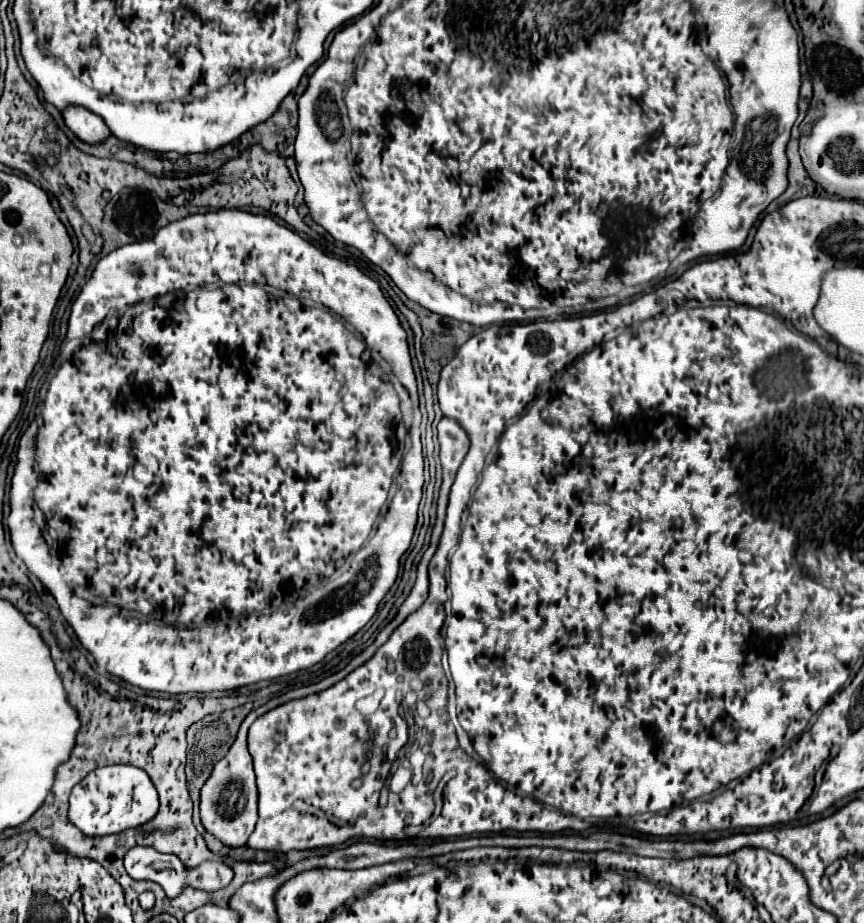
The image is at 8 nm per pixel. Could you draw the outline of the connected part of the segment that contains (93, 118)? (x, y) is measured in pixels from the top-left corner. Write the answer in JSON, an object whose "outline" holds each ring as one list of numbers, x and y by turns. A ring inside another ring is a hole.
{"outline":[[65,106,61,112,63,112,67,128,83,142,97,144,97,142,103,142,111,134,107,124,97,114,89,112,83,106]]}

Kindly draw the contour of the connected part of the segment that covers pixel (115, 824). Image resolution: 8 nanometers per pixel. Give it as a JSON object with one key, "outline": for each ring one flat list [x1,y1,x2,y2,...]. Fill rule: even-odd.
{"outline":[[103,766,87,774,69,796,69,818,87,836,117,834,125,828,145,824,155,816,159,798,149,776,135,766]]}

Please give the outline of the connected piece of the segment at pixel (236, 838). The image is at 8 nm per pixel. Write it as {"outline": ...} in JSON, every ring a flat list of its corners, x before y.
{"outline":[[283,694,279,698,269,700,261,708,257,708,257,712,251,712,243,720,243,724,237,732,237,738,235,738,233,746,229,748,227,756,215,764,209,780,201,788,201,822,209,834,217,836,227,846,245,846,247,838,253,832,255,822,257,822,257,788,255,788,255,774,253,774,251,756,247,752,247,730,265,712,277,708,279,704,293,700,289,696,291,694]]}

